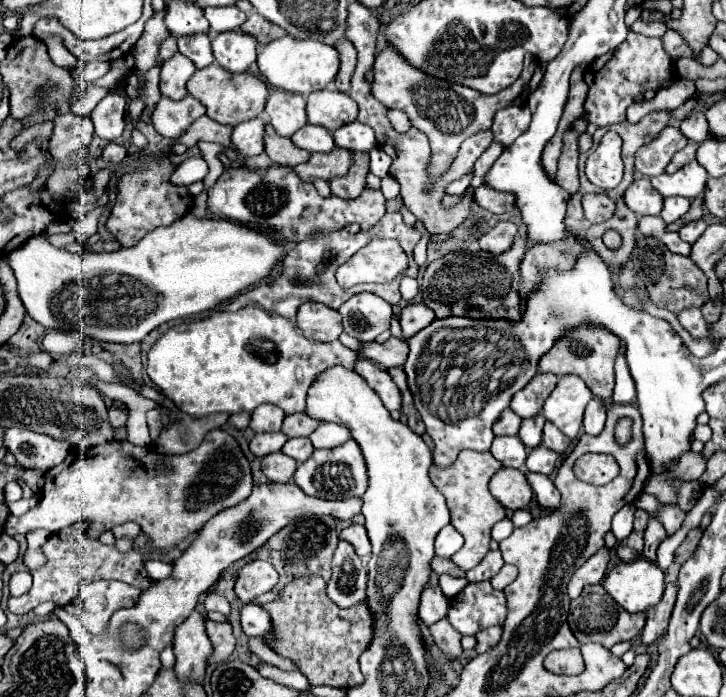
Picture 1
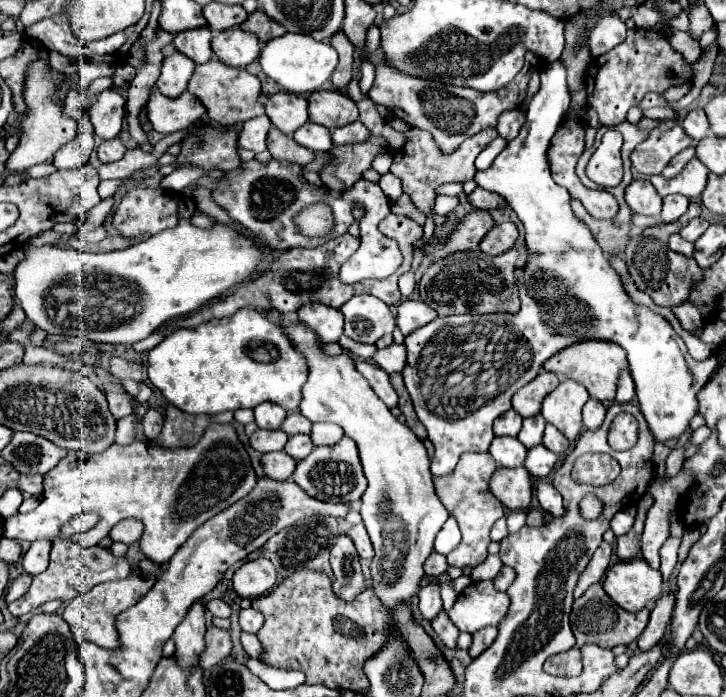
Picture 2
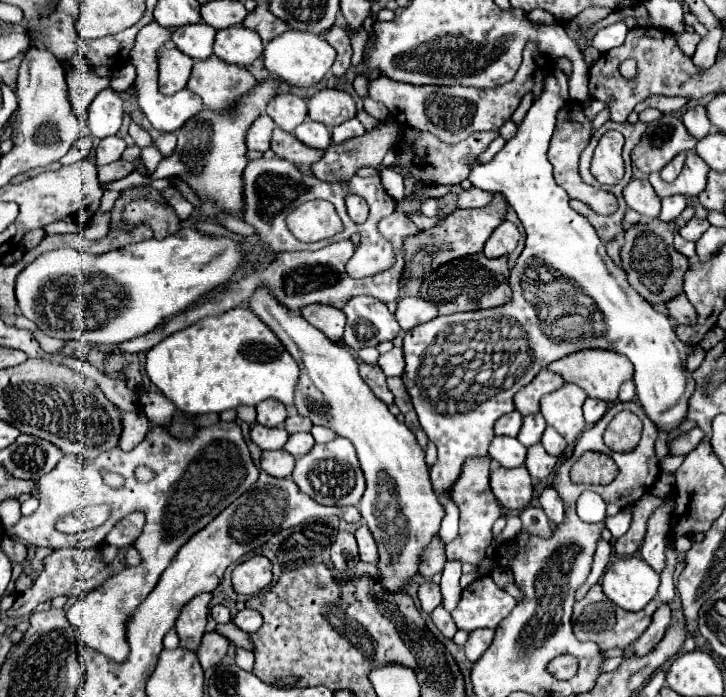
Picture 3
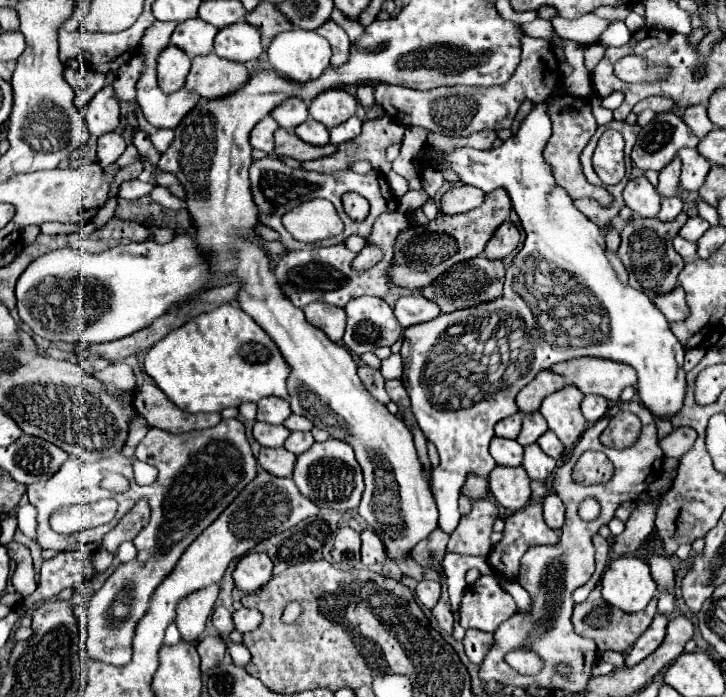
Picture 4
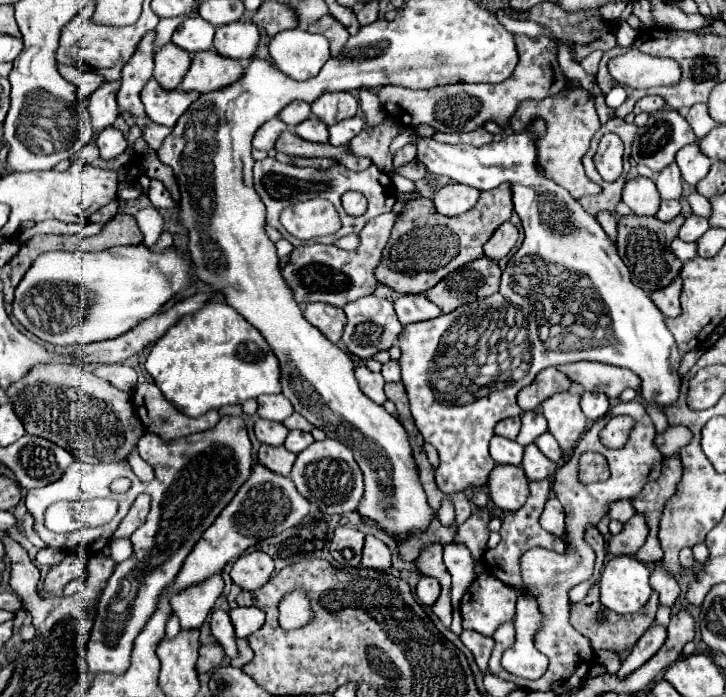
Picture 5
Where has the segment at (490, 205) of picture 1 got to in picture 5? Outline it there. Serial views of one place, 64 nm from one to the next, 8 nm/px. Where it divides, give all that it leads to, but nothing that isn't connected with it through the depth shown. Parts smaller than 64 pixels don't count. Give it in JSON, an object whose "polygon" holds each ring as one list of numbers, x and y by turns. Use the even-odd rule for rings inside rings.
{"polygon":[[452,182,452,184,446,184,444,188,438,188,434,194,436,194,436,210,438,212,442,212,444,216,458,216,476,204,480,190]]}

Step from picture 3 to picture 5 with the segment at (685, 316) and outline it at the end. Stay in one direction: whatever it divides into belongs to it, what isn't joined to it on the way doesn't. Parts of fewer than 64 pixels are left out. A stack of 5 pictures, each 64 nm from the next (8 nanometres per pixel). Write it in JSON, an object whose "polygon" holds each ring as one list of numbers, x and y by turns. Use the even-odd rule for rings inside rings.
{"polygon":[[678,276,676,280,672,280,672,284,652,292,650,298,664,316,674,318,680,314,680,290,682,290,682,278]]}

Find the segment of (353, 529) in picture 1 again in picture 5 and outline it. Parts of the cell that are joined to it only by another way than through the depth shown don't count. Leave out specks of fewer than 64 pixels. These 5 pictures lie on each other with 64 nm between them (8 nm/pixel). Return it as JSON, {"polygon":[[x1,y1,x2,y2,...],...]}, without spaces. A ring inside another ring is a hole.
{"polygon":[[366,536,366,544,364,544,364,554,362,554,362,566,364,568,376,568,376,570,386,570,392,566,392,552,390,548,374,538,374,536]]}

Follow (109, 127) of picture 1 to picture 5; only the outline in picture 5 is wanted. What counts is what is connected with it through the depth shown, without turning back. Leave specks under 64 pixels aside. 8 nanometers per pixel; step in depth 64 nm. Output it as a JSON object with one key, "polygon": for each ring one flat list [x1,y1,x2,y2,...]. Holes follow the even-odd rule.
{"polygon":[[104,82,98,90,92,92,88,98,88,112,92,116,92,126,96,132,108,128,118,118,118,106,116,106,116,94,120,90,120,82]]}

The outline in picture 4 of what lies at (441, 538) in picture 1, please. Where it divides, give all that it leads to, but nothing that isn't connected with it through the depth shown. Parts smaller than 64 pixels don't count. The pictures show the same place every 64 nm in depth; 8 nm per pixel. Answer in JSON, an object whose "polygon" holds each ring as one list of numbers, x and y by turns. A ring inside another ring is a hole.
{"polygon":[[540,102,520,124,518,132,498,148,458,148,448,154,430,152,428,156,434,170,452,170,462,184,476,186,484,192,506,188,512,208,526,232,524,248,514,256,512,266,506,270,502,300,490,300,472,308,440,314,430,322,414,324,404,330,400,352,404,362,402,382,412,400,412,412,420,430,440,454,440,466,432,470,432,492,440,512,438,524,448,534,454,532,460,520,458,496,468,474,486,478,496,466,488,452,488,444,494,438,494,424,518,412,514,400,516,394,532,382,540,370,582,356,608,358,636,370,638,396,654,416,670,418,682,408,686,380,684,376,676,376,680,370,676,360,680,360,682,346,654,302,628,284,628,272,616,252,606,248,604,232,588,216,576,210,568,192,554,182,552,172,542,158,548,138,550,118,546,114,546,102]]}

